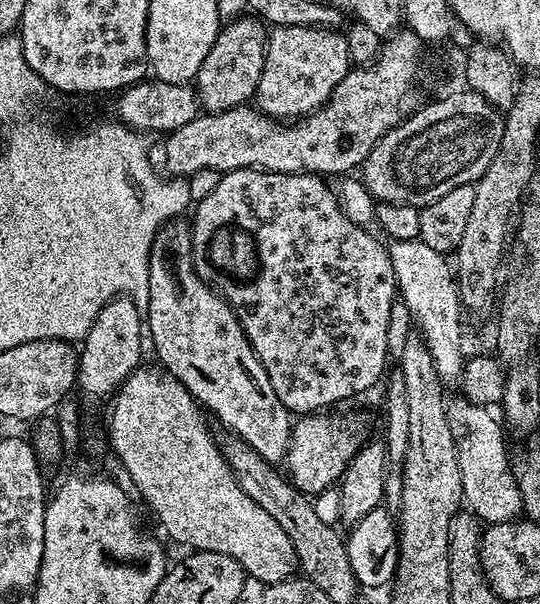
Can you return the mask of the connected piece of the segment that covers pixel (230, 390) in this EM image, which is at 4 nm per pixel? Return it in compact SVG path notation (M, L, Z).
M169 220L161 226L150 252L150 284L146 288L146 334L150 346L156 349L159 365L169 370L209 415L221 422L225 431L237 434L262 460L280 464L288 457L288 441L292 438L293 415L274 396L270 376L258 360L242 324L228 303L213 287L203 282L192 266L192 227L184 220Z

